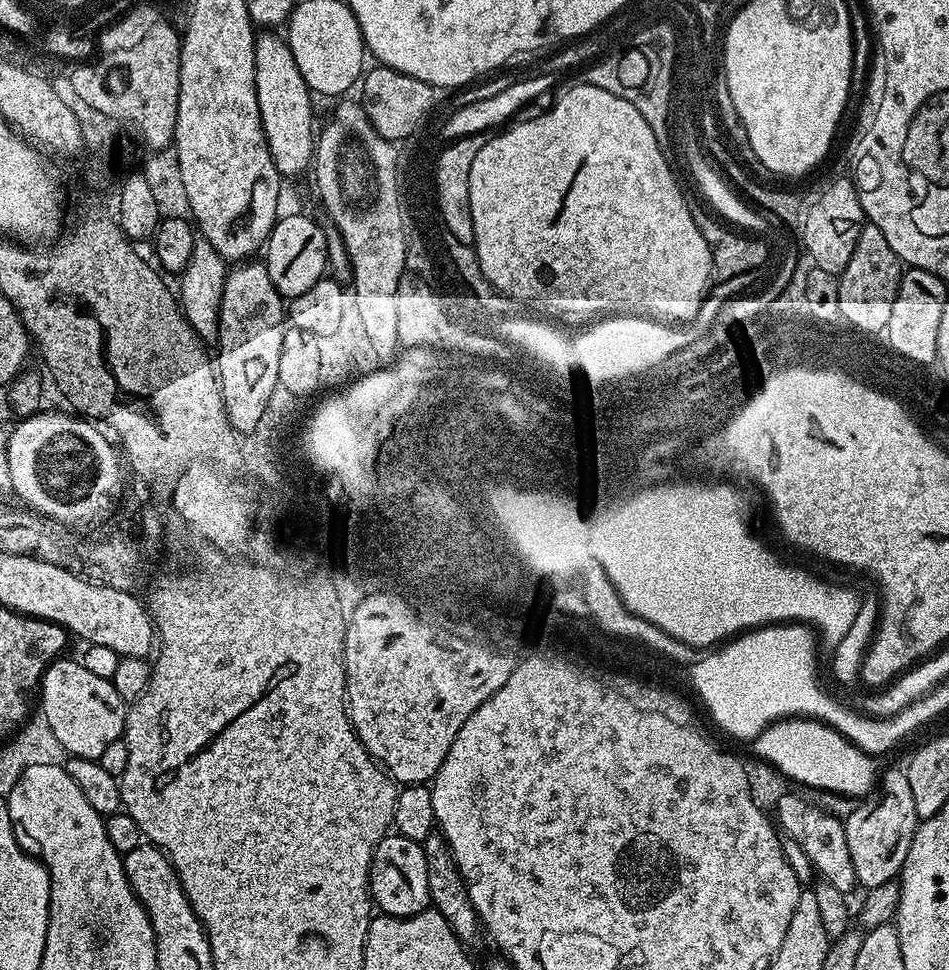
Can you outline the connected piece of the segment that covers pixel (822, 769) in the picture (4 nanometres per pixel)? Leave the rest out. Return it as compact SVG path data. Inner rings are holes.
M788 717L777 720L765 727L750 744L758 756L757 759L774 767L783 777L786 775L809 789L828 790L860 798L876 786L880 776L880 765L878 766L879 759L875 755L870 755L862 749L856 754L852 750L852 745L853 743L839 731L810 717Z

